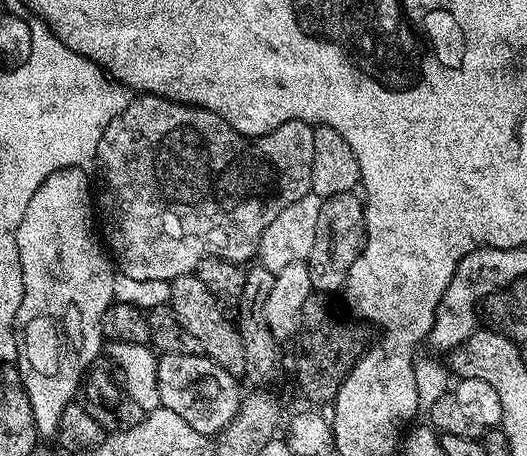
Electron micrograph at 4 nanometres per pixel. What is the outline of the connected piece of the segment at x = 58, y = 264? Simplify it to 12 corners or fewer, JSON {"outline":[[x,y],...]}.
{"outline":[[80,168],[16,233],[18,369],[36,433],[102,354],[114,263]]}

